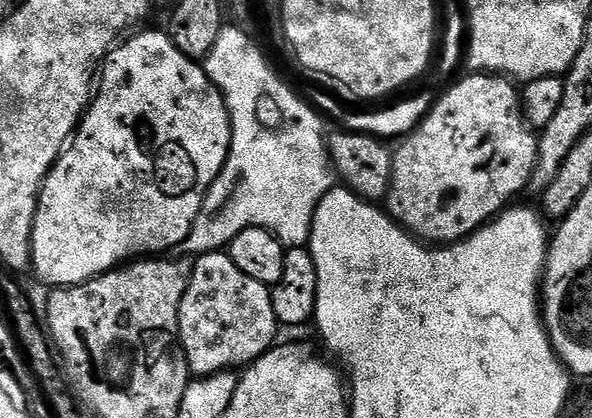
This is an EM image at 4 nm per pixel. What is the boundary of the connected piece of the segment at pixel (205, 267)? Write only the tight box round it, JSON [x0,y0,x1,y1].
[178,250,278,377]

